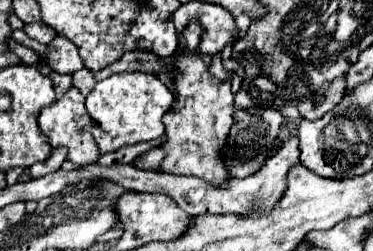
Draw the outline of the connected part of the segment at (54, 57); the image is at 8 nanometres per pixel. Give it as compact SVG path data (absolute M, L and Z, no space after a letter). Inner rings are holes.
M56 36L44 52L44 62L48 68L52 68L58 74L74 74L80 68L84 68L84 62L80 62L78 50L72 46L72 42L66 42L66 38Z

